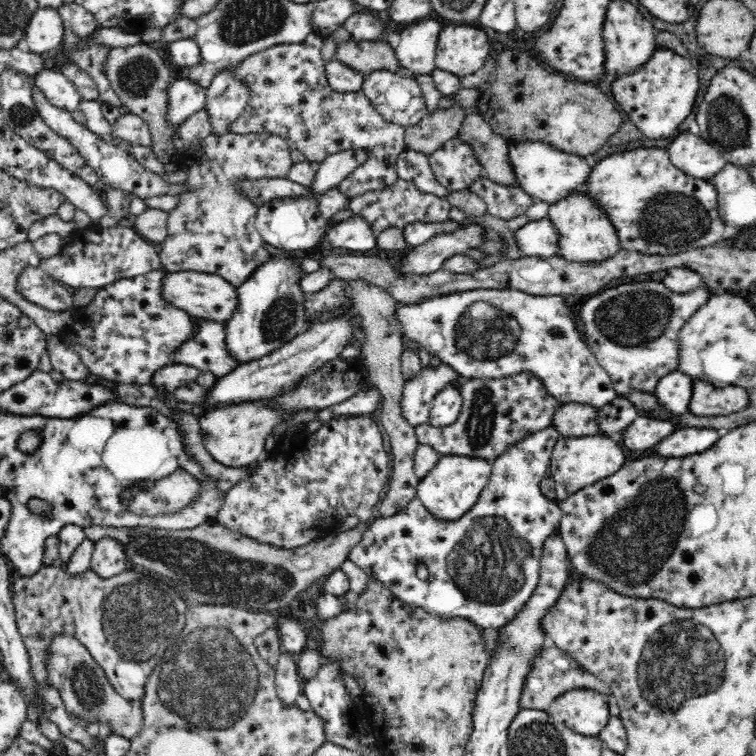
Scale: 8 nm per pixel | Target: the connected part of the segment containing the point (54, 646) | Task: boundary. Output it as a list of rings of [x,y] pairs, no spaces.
[[[64,633],[56,635],[49,644],[46,675],[59,692],[66,713],[73,721],[90,726],[97,732],[99,723],[110,726],[110,735],[122,736],[126,740],[134,739],[142,731],[143,718],[141,701],[126,701],[108,681],[104,669],[96,663],[88,649],[80,641]]]

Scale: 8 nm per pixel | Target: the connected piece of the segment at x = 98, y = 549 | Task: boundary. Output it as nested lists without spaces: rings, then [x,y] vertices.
[[[100,538],[94,543],[91,569],[102,578],[112,578],[126,570],[127,557],[123,544],[113,538]]]

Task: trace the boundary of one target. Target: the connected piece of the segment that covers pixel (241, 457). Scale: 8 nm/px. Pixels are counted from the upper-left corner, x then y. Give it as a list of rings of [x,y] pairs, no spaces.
[[[361,355],[346,359],[338,356],[318,370],[307,375],[298,385],[274,398],[248,400],[236,405],[218,406],[202,412],[198,418],[198,427],[202,433],[202,446],[213,459],[226,466],[248,466],[259,460],[266,452],[266,439],[284,418],[302,410],[322,409],[340,404],[360,392],[374,390],[370,372],[361,359]]]

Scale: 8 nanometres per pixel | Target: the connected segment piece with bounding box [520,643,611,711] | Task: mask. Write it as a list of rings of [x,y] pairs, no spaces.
[[[549,643],[533,662],[533,669],[523,686],[520,706],[522,709],[547,711],[558,696],[574,689],[593,690],[603,695],[611,694],[608,684],[582,668],[567,652]]]

